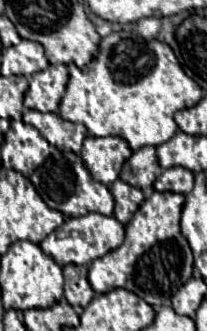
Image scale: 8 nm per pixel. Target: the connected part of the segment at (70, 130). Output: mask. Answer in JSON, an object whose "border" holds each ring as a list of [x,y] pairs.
{"border":[[[27,110],[23,115],[23,121],[34,126],[51,145],[63,152],[79,153],[87,137],[85,125],[65,121],[57,113]]]}

